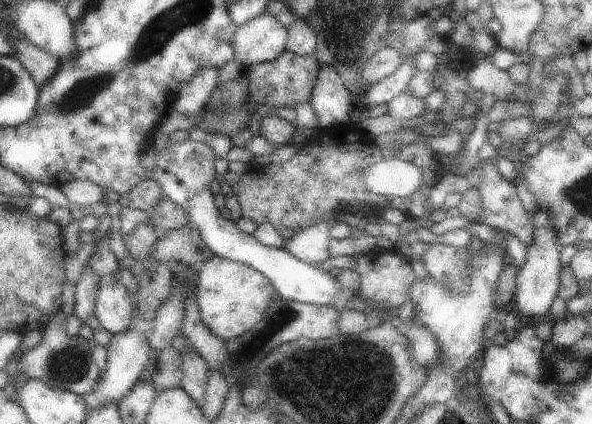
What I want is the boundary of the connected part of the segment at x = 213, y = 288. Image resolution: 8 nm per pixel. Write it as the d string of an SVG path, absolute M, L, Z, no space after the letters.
M214 255L197 268L197 275L196 299L201 317L216 336L227 341L260 326L263 313L266 313L269 301L275 295L274 285L264 273L258 272L250 264Z

